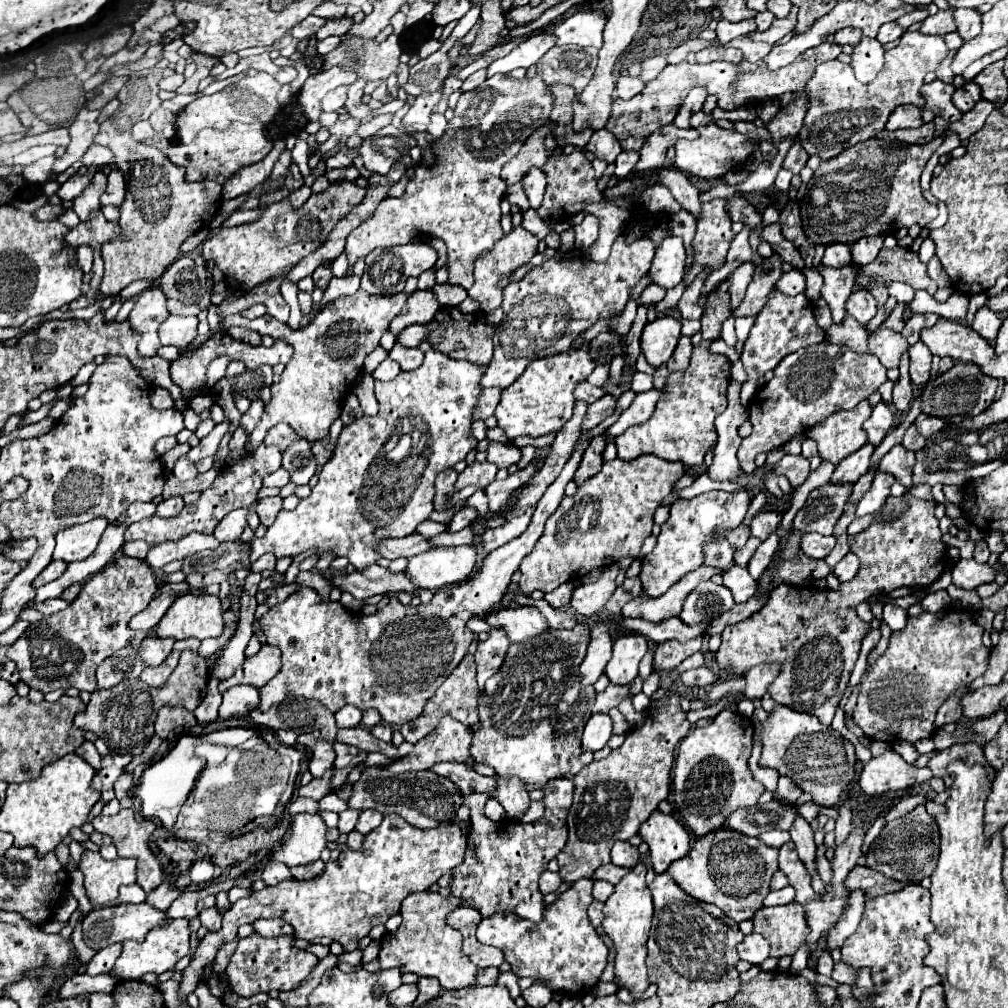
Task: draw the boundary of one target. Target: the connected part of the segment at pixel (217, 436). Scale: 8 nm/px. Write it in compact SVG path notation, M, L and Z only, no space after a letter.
M226 418L224 422L220 422L220 424L216 424L214 430L212 430L206 438L202 438L196 448L192 448L192 450L188 452L188 458L190 458L192 462L198 462L198 460L202 460L202 458L206 458L206 456L214 456L218 444L220 444L220 440L222 440L222 436L228 432L228 426L230 426L230 420L228 420L228 418Z

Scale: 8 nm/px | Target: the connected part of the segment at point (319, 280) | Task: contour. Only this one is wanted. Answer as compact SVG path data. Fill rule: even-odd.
M330 264L318 266L318 268L314 270L312 278L314 278L314 284L316 284L320 290L326 290L326 288L328 288L328 282L332 280L332 268L330 268Z

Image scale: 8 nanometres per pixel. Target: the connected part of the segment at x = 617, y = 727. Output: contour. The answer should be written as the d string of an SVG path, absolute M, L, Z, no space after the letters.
M612 708L608 714L610 714L612 722L614 722L614 734L626 734L626 732L630 730L628 722L624 720L624 716L620 714L620 710L618 710L618 708Z

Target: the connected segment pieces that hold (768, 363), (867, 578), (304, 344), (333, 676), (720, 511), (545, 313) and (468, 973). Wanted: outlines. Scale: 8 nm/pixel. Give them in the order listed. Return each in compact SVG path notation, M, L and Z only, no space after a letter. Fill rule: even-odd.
M774 290L770 294L770 300L766 302L766 308L762 308L762 312L758 314L756 324L752 326L750 336L742 348L742 364L744 364L744 370L748 372L748 382L742 386L742 394L740 394L742 404L744 406L750 404L758 388L758 378L764 376L768 370L774 370L782 360L782 356L796 352L798 348L820 344L820 342L824 342L824 330L814 320L810 300L804 294L782 296L780 292Z
M908 492L904 496L910 508L902 514L902 520L888 524L874 522L858 536L848 538L850 552L860 560L860 568L850 582L844 582L838 592L814 586L778 586L760 612L724 628L722 646L716 654L718 666L740 674L762 662L780 662L782 670L768 690L774 702L812 714L828 726L858 660L860 642L870 630L856 614L856 606L872 598L878 590L892 592L902 586L926 588L940 578L948 564L942 532L934 516L936 502L918 500Z
M416 278L406 280L406 288L400 294L386 296L386 294L368 294L358 290L352 296L340 296L336 300L326 302L322 312L304 328L290 330L284 322L274 320L272 316L264 314L260 318L250 320L239 313L225 317L220 322L217 331L227 330L232 326L240 326L254 330L262 336L272 336L284 340L294 348L292 360L286 364L280 382L272 384L272 398L264 408L264 414L250 434L248 450L258 448L262 444L268 428L283 422L292 426L302 438L316 442L324 438L332 426L332 422L340 416L340 406L346 394L350 394L356 378L362 374L364 358L380 344L382 334L388 330L390 322L402 306L406 304L408 296L418 288Z
M578 440L572 458L540 498L526 532L490 552L470 580L440 588L428 604L402 606L392 596L384 610L366 616L362 612L348 612L340 602L322 600L314 588L298 588L282 604L272 606L260 616L260 624L268 644L278 646L282 652L282 670L260 690L258 710L264 712L288 696L304 696L320 700L330 712L338 712L346 704L362 712L374 708L380 712L382 722L390 726L404 726L416 720L426 700L466 656L472 642L472 630L466 628L466 622L474 616L486 616L486 612L500 604L512 574L518 570L522 558L532 552L546 520L556 512L564 488L574 478L590 440Z
M740 490L738 494L704 492L692 500L676 500L670 506L668 520L662 524L656 548L642 558L642 572L640 572L642 590L650 592L652 598L658 598L662 596L662 592L666 592L666 588L674 586L686 572L698 568L704 562L702 546L710 542L718 532L742 524L748 504L750 496L746 494L746 490Z
M618 236L610 258L602 264L592 262L586 256L566 256L562 260L550 258L542 266L532 266L522 280L510 282L504 288L502 302L506 316L496 326L494 356L484 370L480 388L508 388L532 360L568 352L572 342L586 328L602 318L620 314L628 302L630 288L648 274L654 252L656 248L646 236L632 244L626 244L624 236Z
M416 892L402 902L402 924L394 932L386 932L382 938L382 950L378 954L380 970L400 968L402 972L414 972L418 976L434 976L444 990L458 990L474 984L476 966L468 956L462 956L462 934L446 924L446 914L460 906L456 896L440 896L436 892Z

